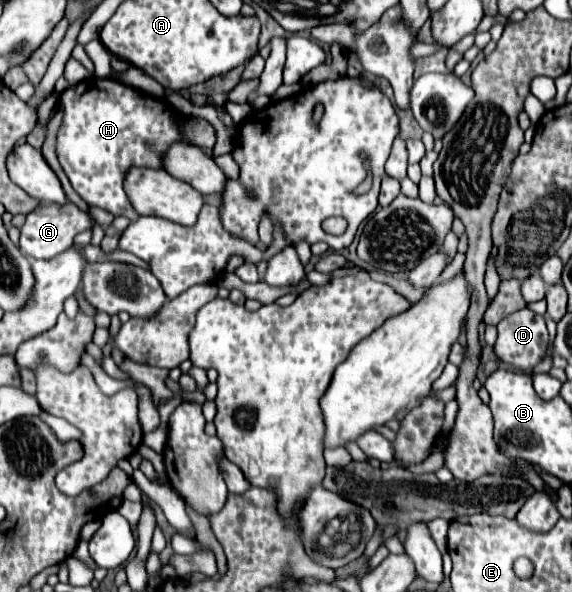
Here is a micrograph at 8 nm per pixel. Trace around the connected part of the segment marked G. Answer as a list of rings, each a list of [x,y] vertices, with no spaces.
[[[43,202],[39,204],[37,210],[33,210],[23,228],[21,228],[21,252],[27,256],[27,258],[43,258],[43,260],[49,260],[61,252],[65,252],[69,246],[73,246],[73,238],[79,234],[79,232],[85,232],[85,230],[91,230],[95,224],[95,218],[83,210],[79,210],[73,202],[65,202],[65,206],[57,206],[53,202]]]

